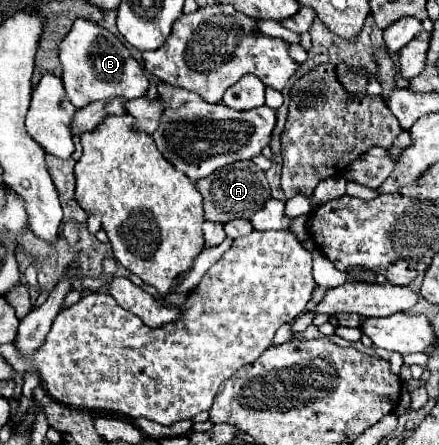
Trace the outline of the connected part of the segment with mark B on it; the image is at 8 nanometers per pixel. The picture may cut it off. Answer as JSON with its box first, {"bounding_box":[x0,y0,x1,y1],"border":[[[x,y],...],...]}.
{"bounding_box":[59,19,149,109],"border":[[[77,19],[73,23],[71,33],[61,43],[59,59],[63,65],[61,79],[65,91],[77,109],[99,99],[111,99],[111,97],[135,99],[147,93],[149,81],[141,65],[131,57],[129,49],[113,33],[109,33],[107,29],[103,29],[93,21]]]}

